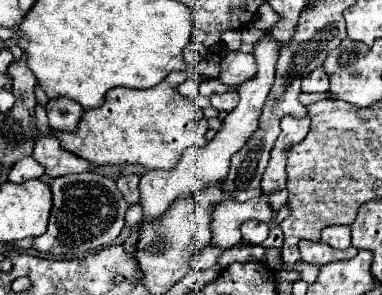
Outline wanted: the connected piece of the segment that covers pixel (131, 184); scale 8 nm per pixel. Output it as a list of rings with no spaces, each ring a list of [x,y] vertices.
[[[123,175],[117,179],[117,187],[119,191],[125,195],[127,203],[139,203],[139,175]]]

